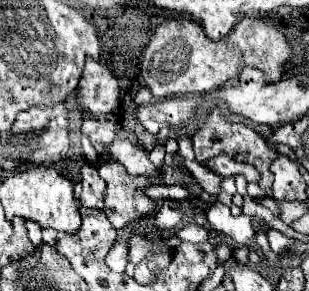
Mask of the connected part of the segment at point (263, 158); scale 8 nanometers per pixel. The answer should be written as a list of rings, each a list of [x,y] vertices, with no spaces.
[[[219,106],[211,108],[205,116],[205,122],[193,132],[191,136],[193,140],[193,148],[195,148],[195,160],[199,164],[205,164],[209,158],[227,152],[233,160],[241,160],[241,162],[251,162],[259,172],[261,172],[261,182],[259,186],[267,190],[267,196],[271,196],[271,172],[269,172],[269,164],[271,160],[277,156],[277,150],[273,146],[267,146],[265,138],[259,136],[255,130],[251,130],[245,124],[237,124],[227,120],[227,116],[221,112]]]

